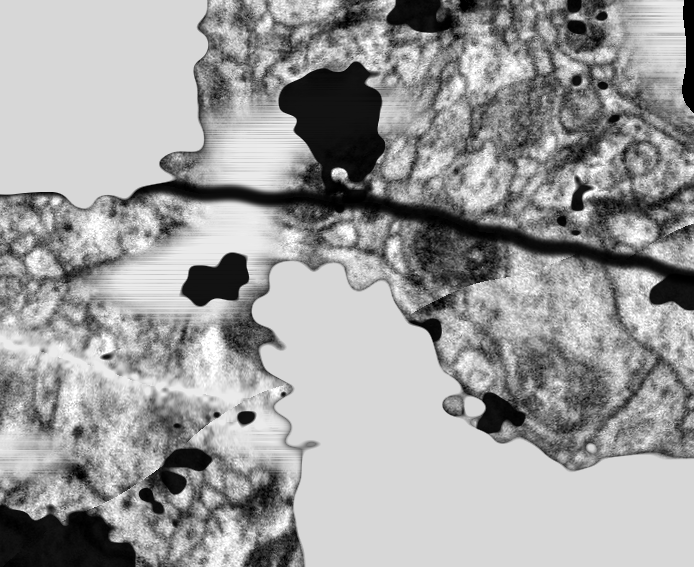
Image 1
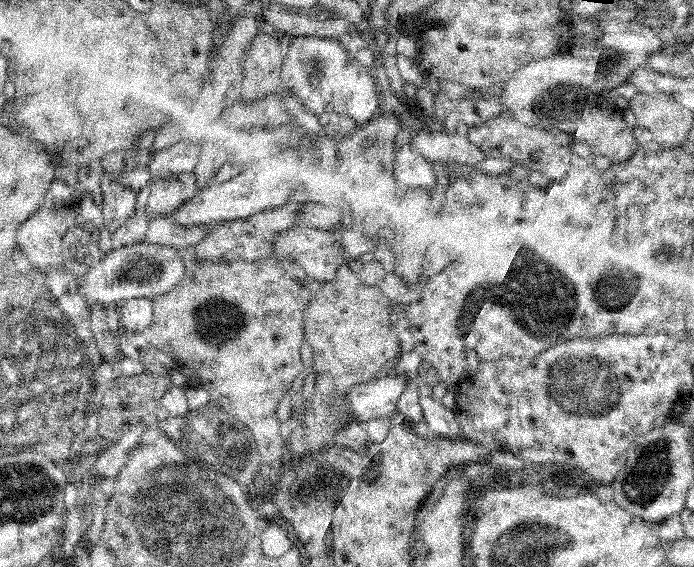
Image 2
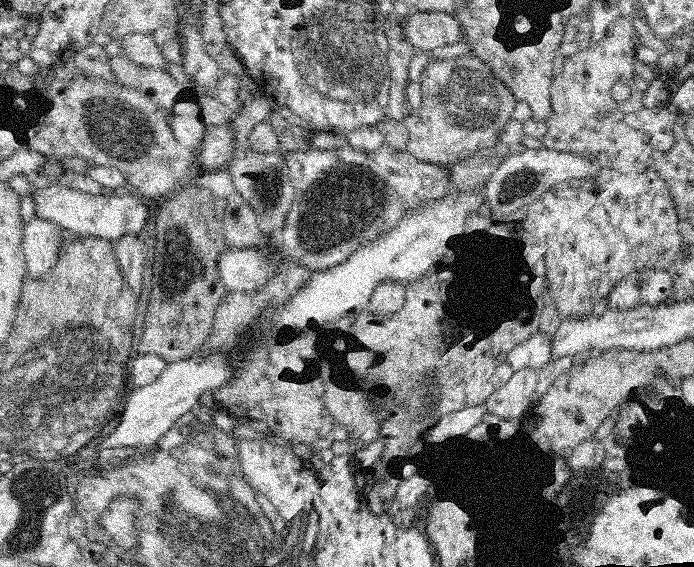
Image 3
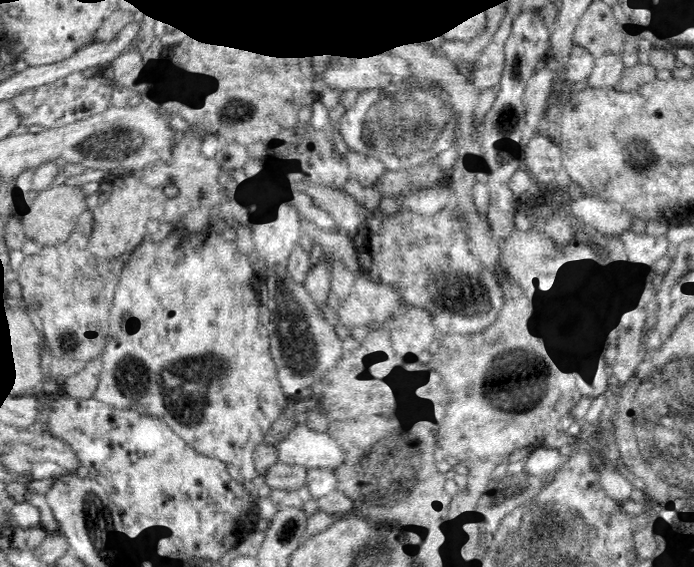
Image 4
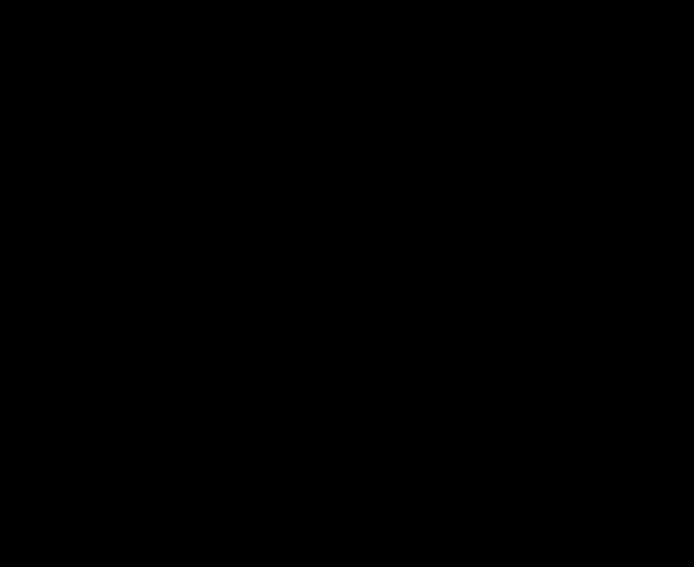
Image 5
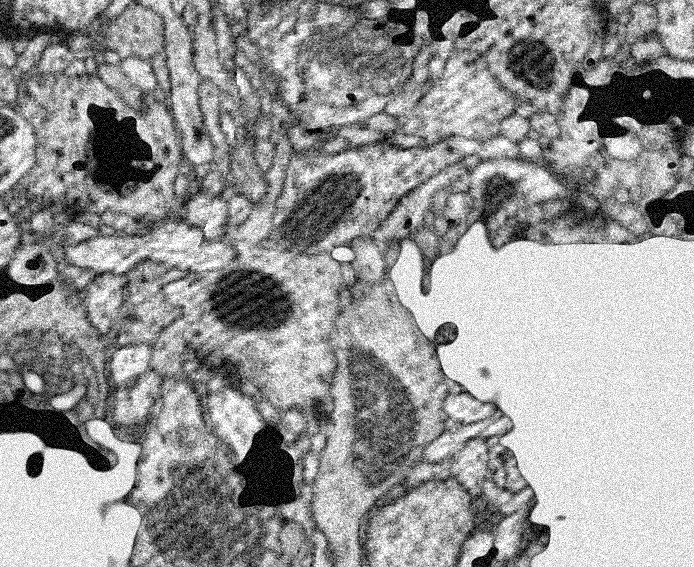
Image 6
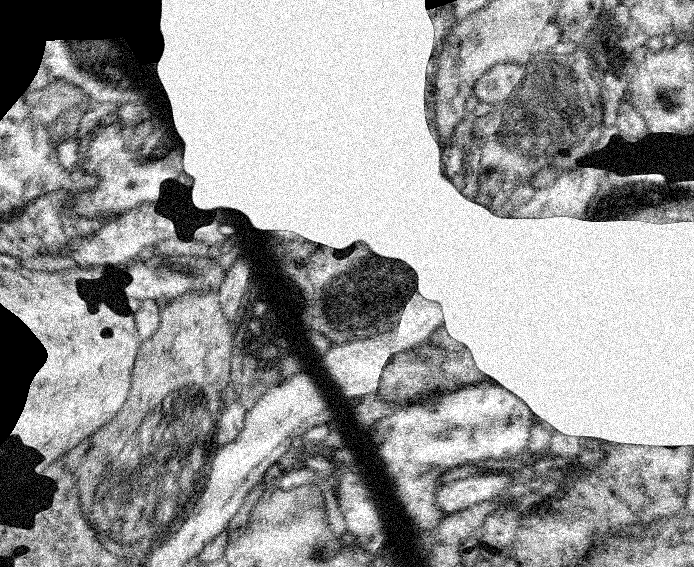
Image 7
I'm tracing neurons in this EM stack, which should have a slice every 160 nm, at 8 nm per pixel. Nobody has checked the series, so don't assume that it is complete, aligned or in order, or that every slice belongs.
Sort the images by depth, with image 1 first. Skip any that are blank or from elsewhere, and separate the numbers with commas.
1, 7, 3, 6, 4, 2

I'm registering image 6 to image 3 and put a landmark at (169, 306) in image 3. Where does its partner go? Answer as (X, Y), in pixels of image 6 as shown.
(146, 316)

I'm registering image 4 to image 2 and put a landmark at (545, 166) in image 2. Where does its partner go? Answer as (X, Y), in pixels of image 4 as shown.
(164, 205)

